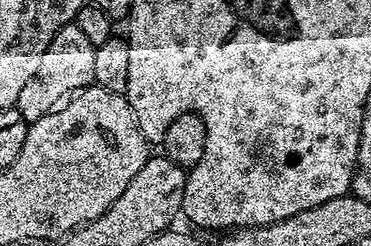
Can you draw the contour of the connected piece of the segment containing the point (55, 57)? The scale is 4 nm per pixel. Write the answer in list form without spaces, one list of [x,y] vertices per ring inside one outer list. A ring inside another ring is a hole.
[[[75,22],[67,23],[54,37],[50,49],[42,57],[42,65],[38,65],[38,73],[26,81],[22,93],[18,93],[16,111],[22,113],[26,122],[38,121],[38,117],[46,117],[50,112],[63,107],[69,99],[95,84],[94,77],[94,53],[96,46],[86,41],[82,29],[76,27]]]

